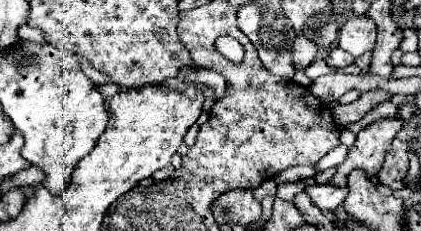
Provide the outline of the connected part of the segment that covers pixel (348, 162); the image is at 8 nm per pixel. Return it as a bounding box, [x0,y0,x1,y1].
[337,117,403,187]

